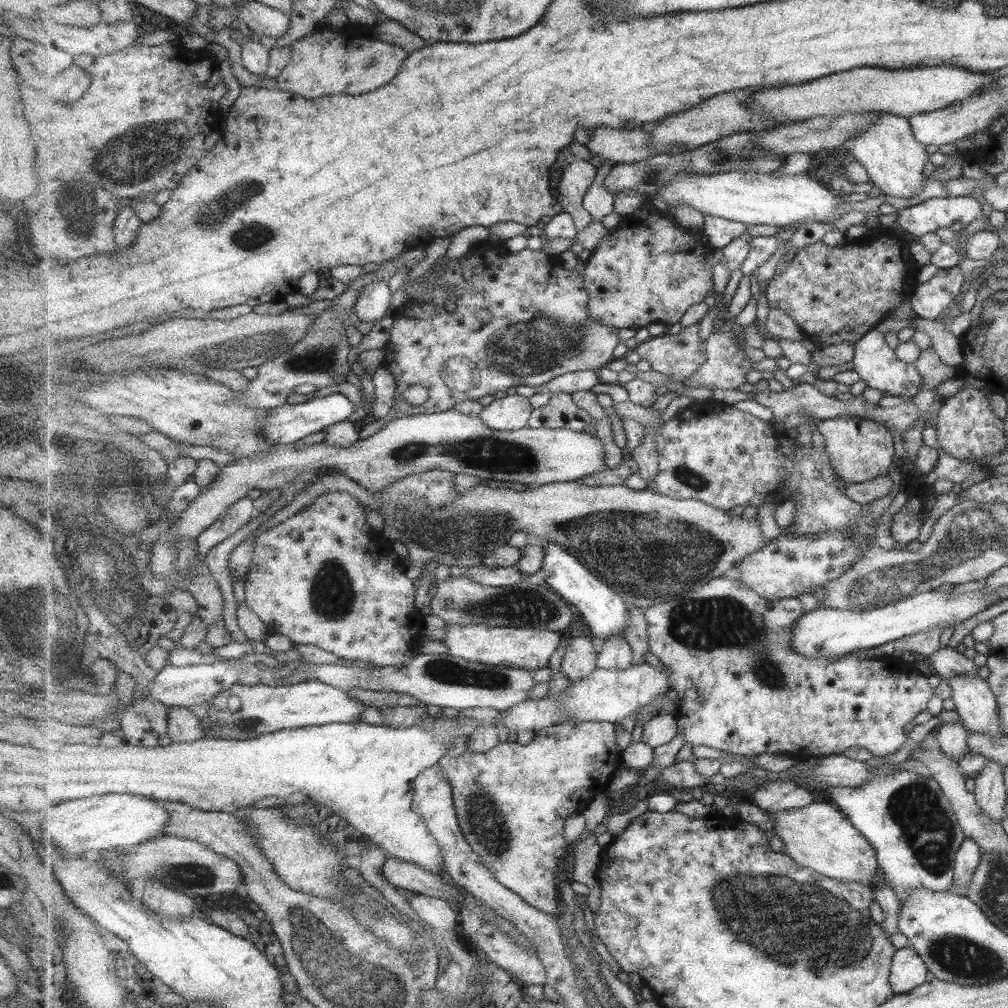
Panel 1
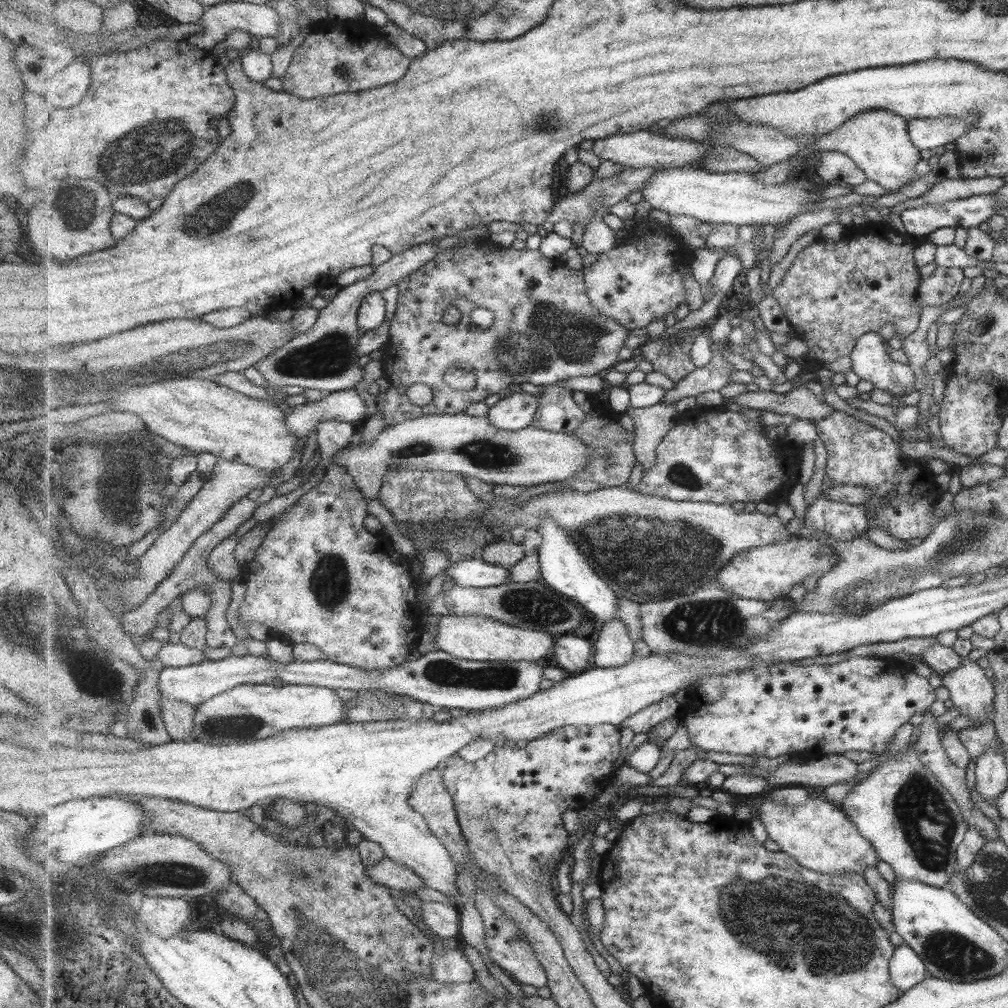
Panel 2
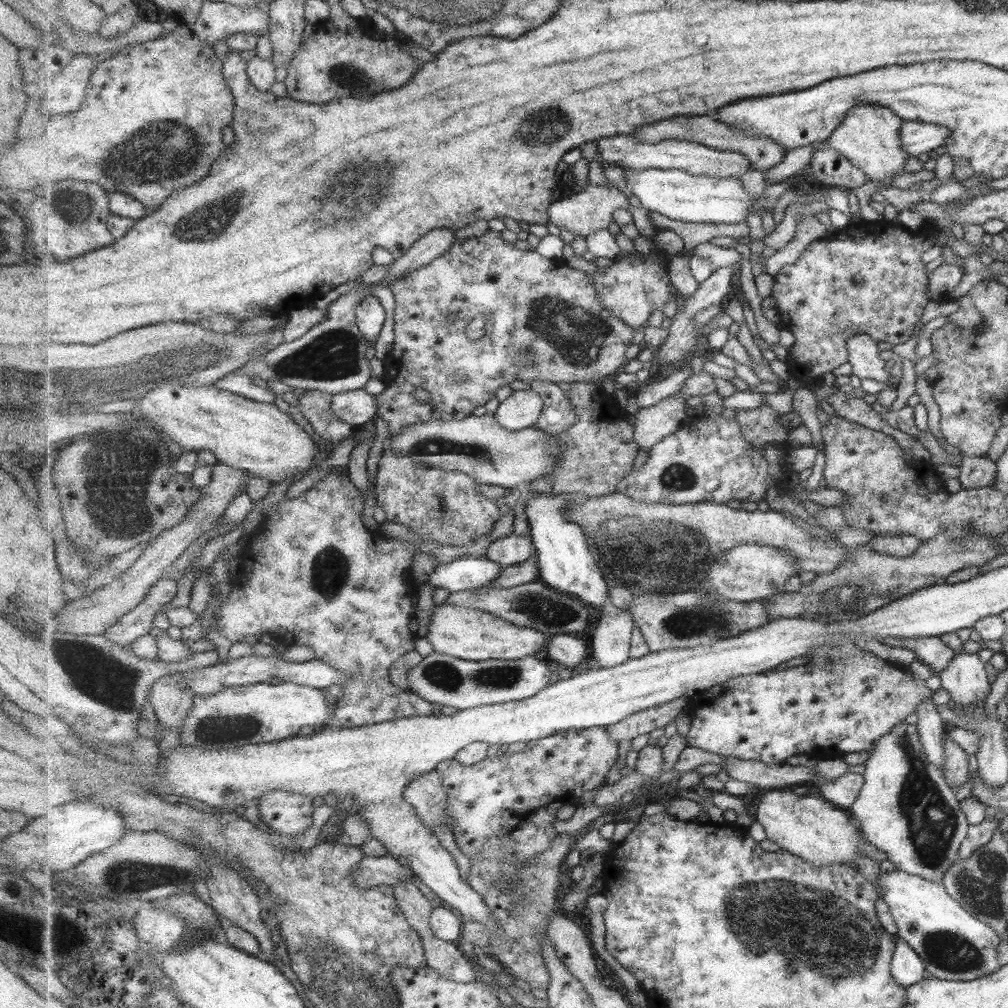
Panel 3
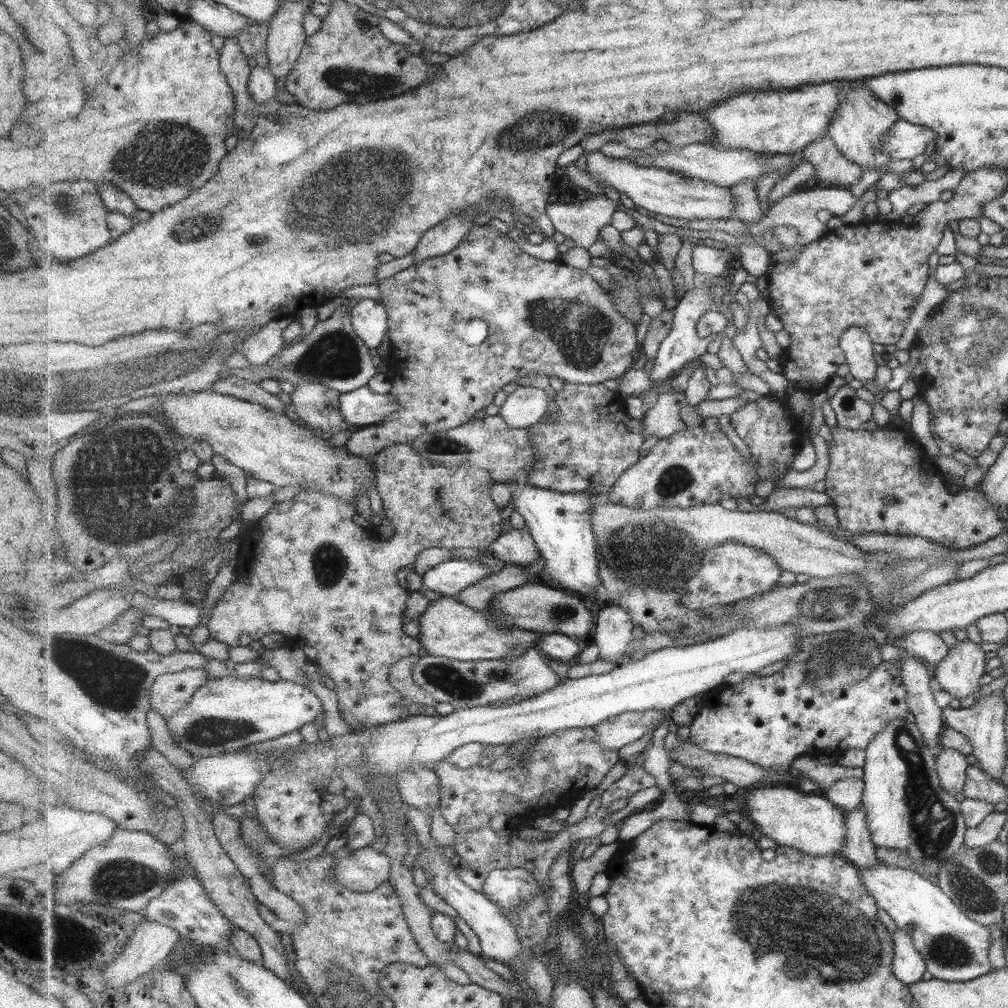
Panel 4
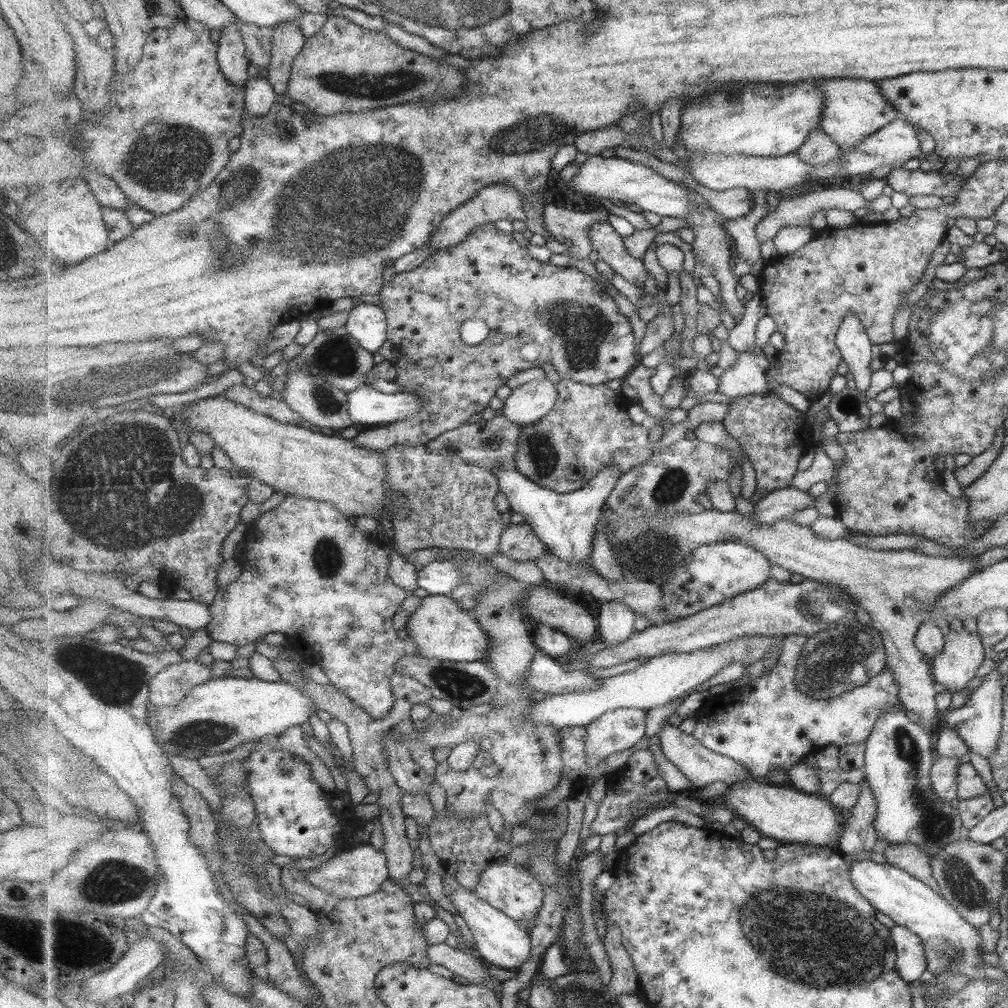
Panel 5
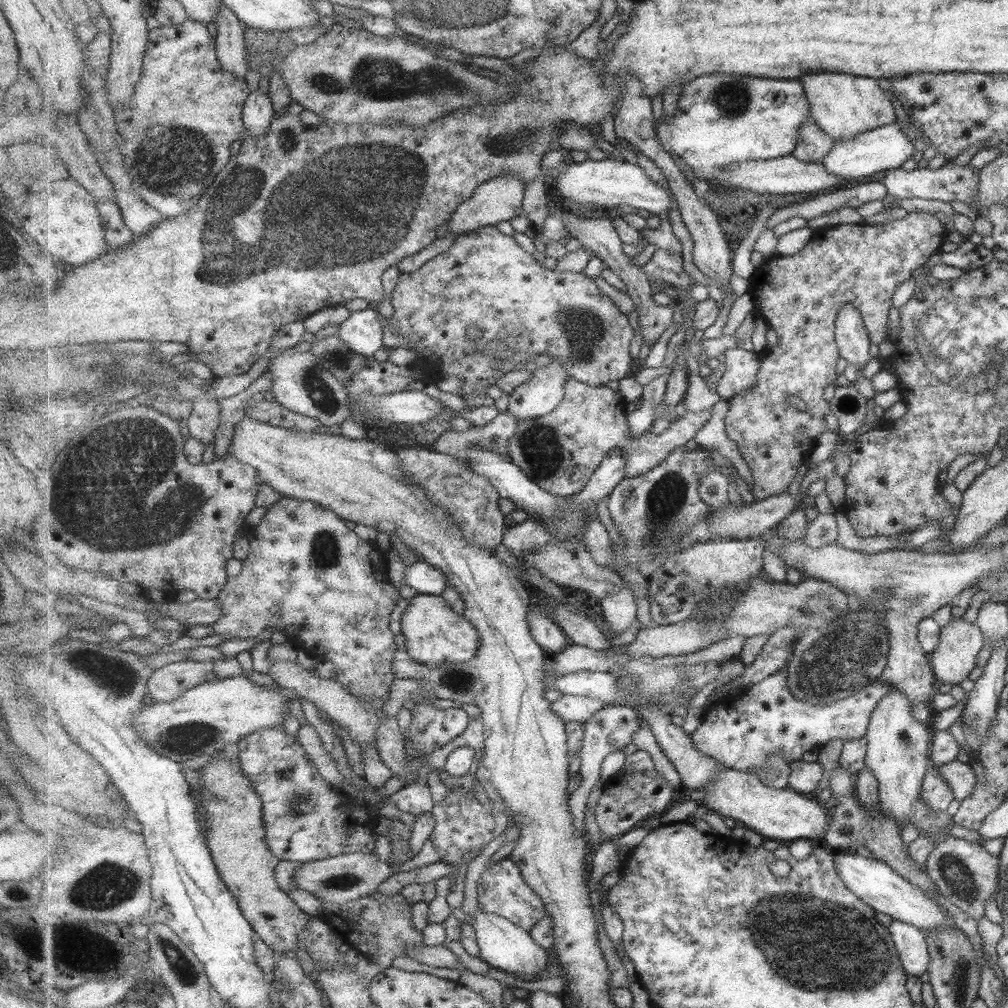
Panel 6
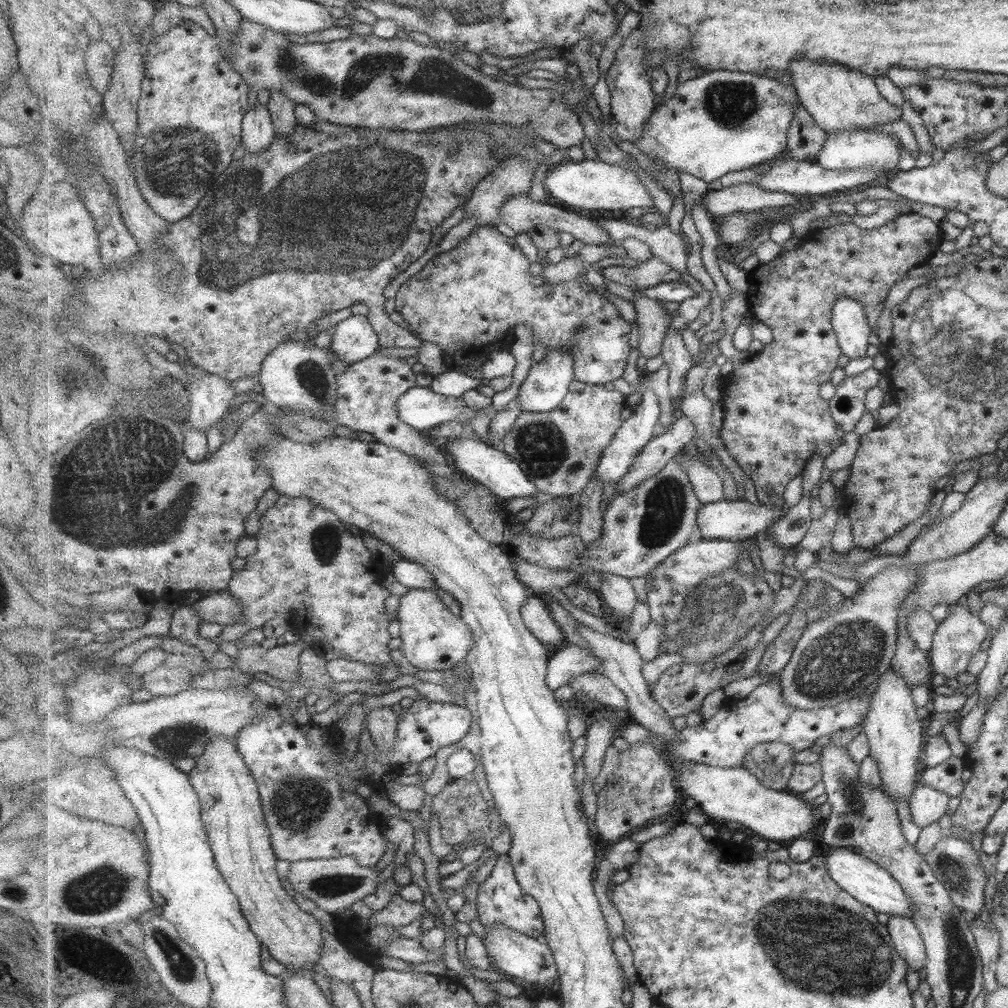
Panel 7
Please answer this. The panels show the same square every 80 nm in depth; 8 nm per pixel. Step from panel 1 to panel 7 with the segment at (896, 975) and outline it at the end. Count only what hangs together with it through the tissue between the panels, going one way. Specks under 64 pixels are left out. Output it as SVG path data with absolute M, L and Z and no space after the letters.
M889 915L886 925L895 950L907 961L907 966L915 971L923 967L926 959L924 944L912 921L904 916Z

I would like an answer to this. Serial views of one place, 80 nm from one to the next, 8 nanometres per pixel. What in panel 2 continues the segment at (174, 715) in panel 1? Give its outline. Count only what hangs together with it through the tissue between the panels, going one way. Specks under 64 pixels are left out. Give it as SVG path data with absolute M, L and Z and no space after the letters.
M162 696L160 707L164 723L173 740L190 740L190 734L195 728L197 706Z

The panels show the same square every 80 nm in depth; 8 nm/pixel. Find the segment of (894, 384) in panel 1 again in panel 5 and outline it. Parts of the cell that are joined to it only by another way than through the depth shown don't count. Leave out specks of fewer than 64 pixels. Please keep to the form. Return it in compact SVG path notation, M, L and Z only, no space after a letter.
M848 314L839 327L837 344L847 363L848 372L853 375L855 389L864 393L870 386L872 371L869 368L869 344L862 321Z

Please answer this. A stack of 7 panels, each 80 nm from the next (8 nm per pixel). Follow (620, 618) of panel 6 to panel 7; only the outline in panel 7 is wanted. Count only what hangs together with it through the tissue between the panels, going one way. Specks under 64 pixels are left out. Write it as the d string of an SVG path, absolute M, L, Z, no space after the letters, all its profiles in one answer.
M603 573L603 586L599 594L613 616L623 620L627 618L627 622L629 621L633 608L637 604L637 594L629 578Z

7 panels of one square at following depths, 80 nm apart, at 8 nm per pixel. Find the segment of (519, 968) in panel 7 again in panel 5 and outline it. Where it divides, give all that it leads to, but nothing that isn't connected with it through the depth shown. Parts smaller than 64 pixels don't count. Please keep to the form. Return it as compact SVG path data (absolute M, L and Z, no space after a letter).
M446 877L447 892L451 896L459 914L468 922L473 931L476 944L476 954L485 962L506 970L516 971L524 966L533 954L531 935L520 925L520 921L507 916L503 911L477 898L467 888L459 889L453 878Z

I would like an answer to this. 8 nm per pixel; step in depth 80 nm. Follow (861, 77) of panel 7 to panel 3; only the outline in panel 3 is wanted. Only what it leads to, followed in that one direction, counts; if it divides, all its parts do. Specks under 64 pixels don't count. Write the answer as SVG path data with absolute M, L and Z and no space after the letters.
M858 104L823 144L844 154L855 168L863 172L867 180L881 184L889 183L891 176L901 172L903 161L908 157L903 151L902 136L900 136L902 124L903 120L886 107Z

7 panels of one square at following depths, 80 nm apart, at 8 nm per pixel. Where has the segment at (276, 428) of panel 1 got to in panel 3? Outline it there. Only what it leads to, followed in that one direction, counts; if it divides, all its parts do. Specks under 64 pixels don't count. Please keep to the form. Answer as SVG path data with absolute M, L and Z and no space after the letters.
M357 389L332 395L332 411L346 426L372 425L380 415L380 406L377 396L367 394L367 390Z

